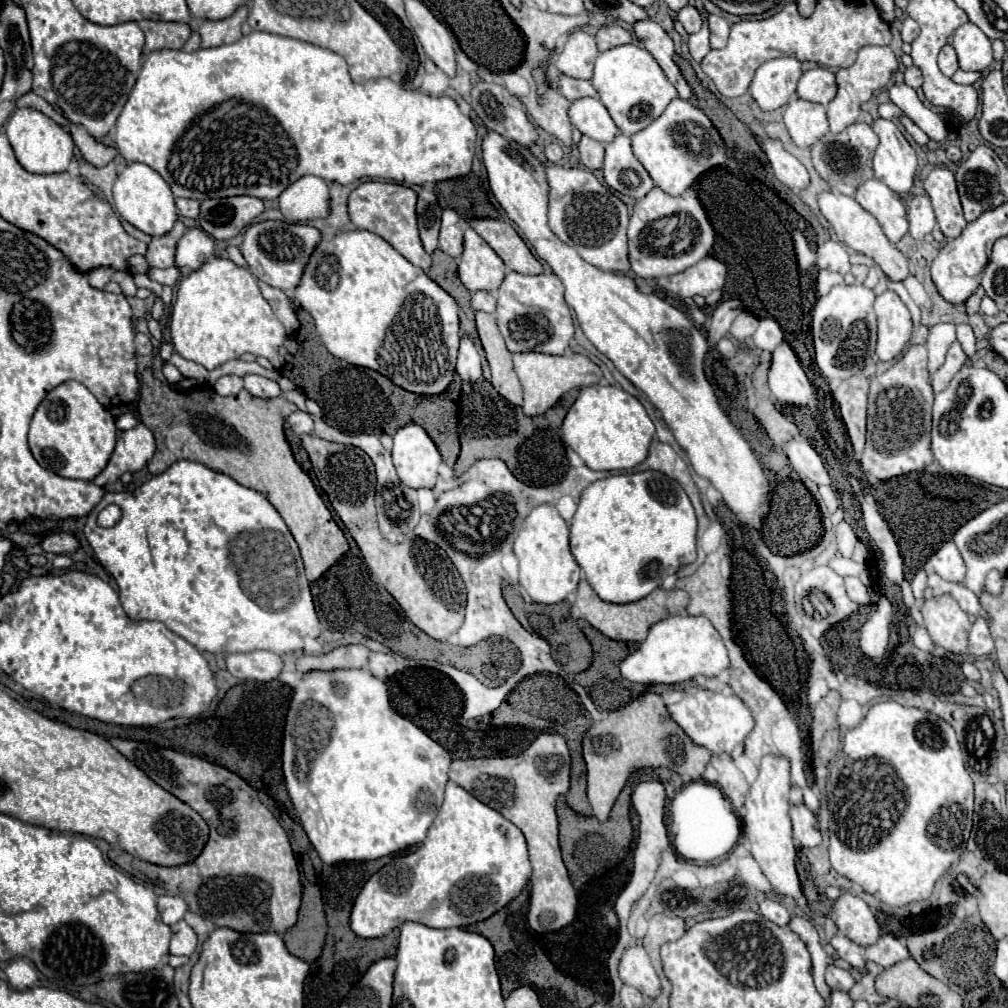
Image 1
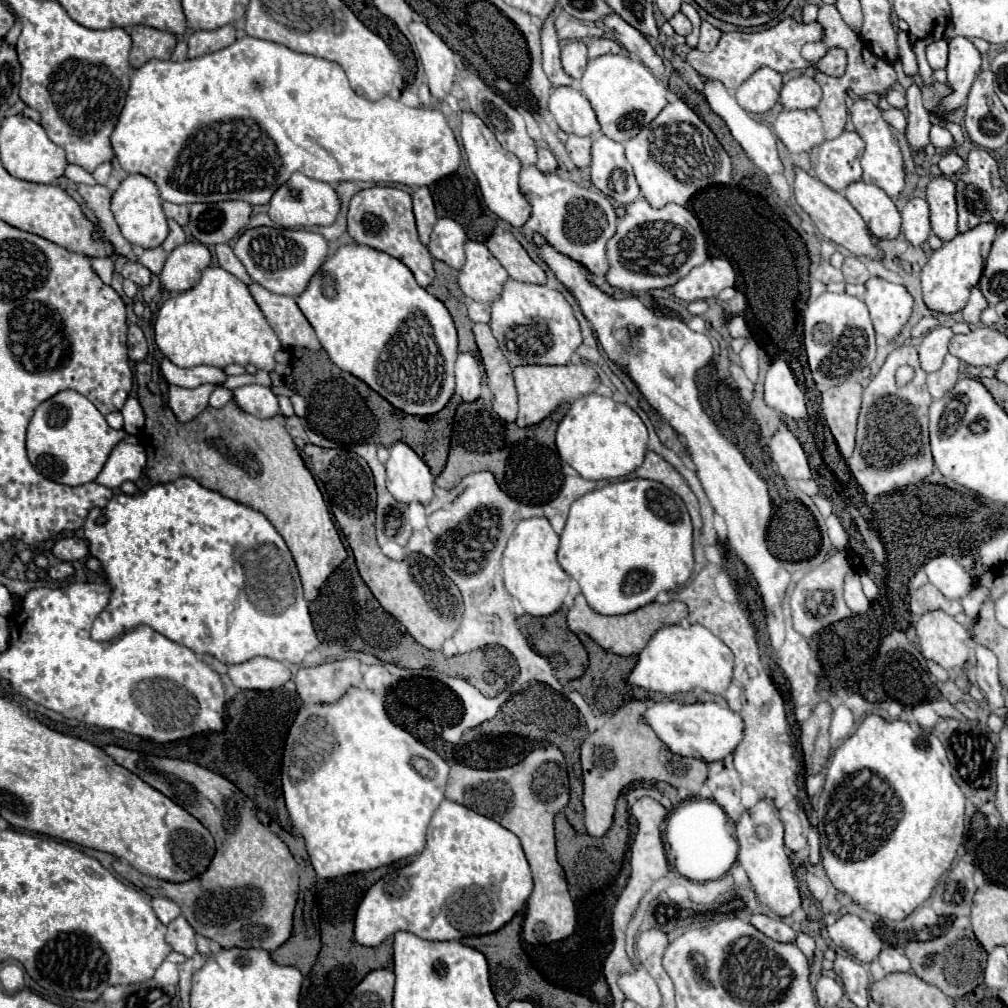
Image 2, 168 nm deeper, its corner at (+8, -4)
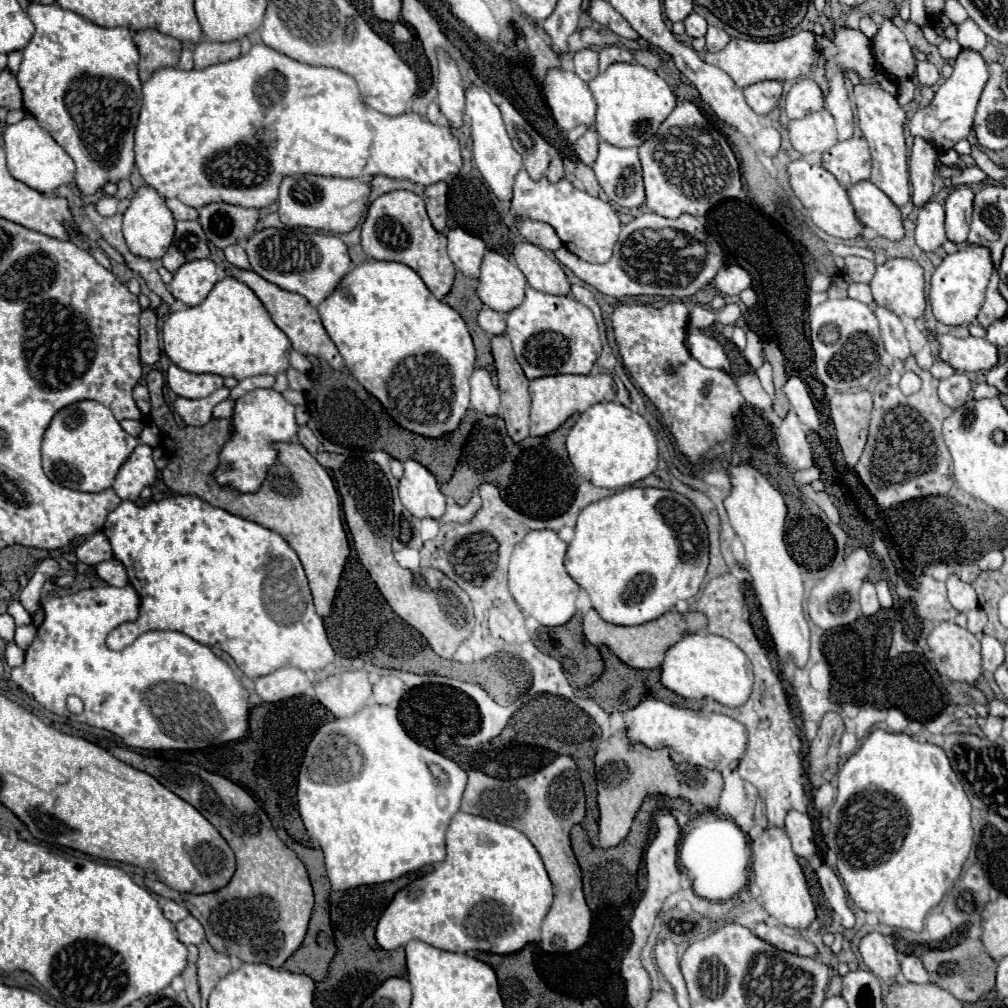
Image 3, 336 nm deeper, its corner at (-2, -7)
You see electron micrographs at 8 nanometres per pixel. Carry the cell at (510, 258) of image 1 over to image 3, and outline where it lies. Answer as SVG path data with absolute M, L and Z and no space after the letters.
M524 242L514 248L514 260L524 272L528 284L546 294L568 294L570 282L564 268L542 248Z

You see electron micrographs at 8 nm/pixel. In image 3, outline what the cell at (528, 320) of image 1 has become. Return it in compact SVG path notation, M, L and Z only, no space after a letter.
M528 288L524 302L508 314L506 336L528 380L554 374L590 374L602 352L598 326L590 308L572 296L552 296L534 288Z

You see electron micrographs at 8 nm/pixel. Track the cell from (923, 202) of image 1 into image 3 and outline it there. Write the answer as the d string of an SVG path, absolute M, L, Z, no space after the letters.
M936 200L926 202L922 208L918 208L918 220L916 220L916 244L924 252L934 252L946 242L944 234L944 206Z

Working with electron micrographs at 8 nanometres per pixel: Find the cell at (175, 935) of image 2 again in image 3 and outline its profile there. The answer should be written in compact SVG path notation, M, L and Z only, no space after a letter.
M186 916L186 920L180 920L176 924L176 930L182 944L200 944L204 940L204 928L194 916Z

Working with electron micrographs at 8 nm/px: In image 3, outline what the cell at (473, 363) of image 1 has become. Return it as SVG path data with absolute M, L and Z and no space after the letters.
M476 368L470 378L470 386L472 386L472 396L470 396L472 408L486 416L498 416L500 396L498 396L498 388L492 384L488 370Z

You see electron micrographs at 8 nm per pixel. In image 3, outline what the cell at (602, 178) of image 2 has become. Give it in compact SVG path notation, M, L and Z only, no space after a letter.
M600 142L598 158L592 170L602 190L618 206L636 208L644 204L638 148L616 148L608 142Z

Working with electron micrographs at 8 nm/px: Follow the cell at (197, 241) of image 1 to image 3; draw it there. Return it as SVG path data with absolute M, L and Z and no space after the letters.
M208 258L184 264L170 284L170 292L186 306L198 306L218 282L216 264Z

